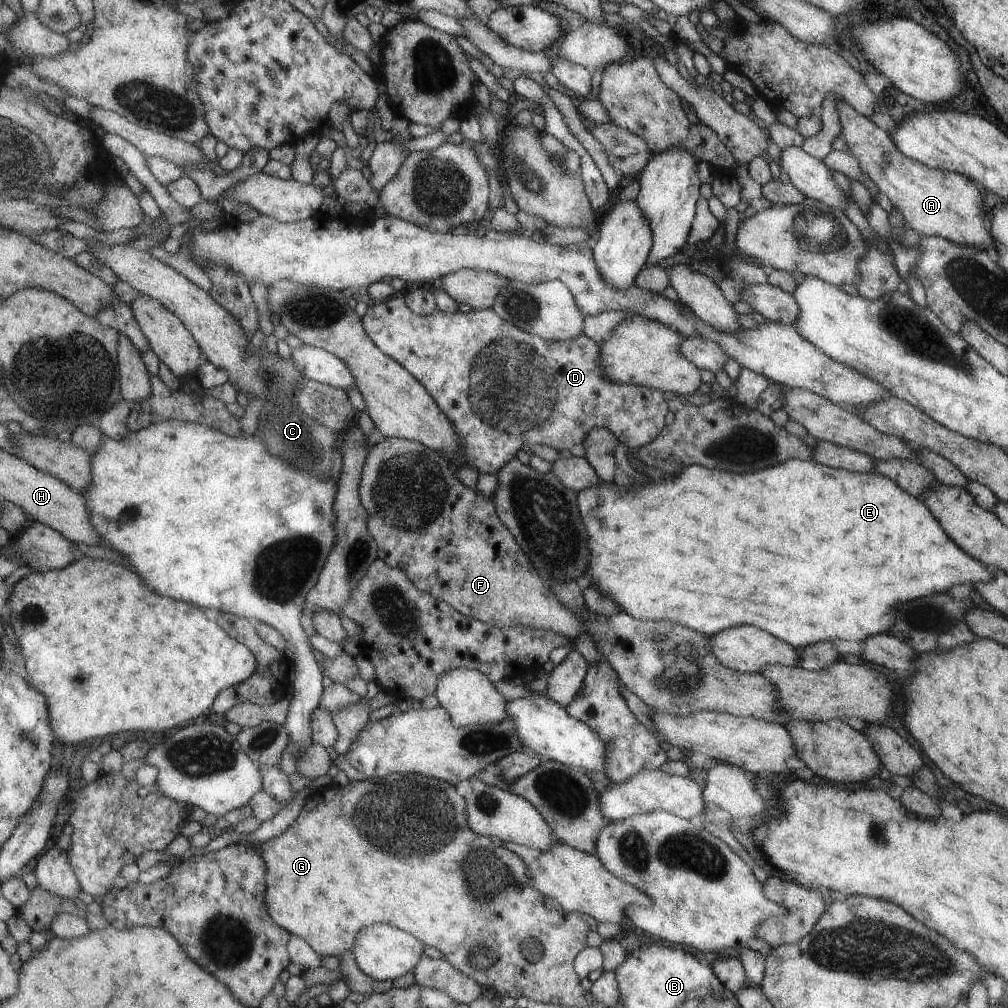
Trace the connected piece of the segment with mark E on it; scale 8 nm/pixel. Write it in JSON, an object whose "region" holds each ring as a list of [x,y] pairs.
{"region":[[[789,459],[765,470],[747,474],[729,474],[719,470],[705,470],[703,466],[685,466],[681,474],[667,476],[663,482],[645,484],[643,492],[641,486],[631,486],[625,492],[623,488],[611,484],[599,484],[579,490],[577,502],[581,502],[581,518],[585,518],[585,526],[589,526],[589,542],[593,542],[593,566],[589,566],[589,574],[585,574],[585,578],[593,586],[595,584],[601,586],[601,590],[605,590],[605,594],[609,594],[609,598],[617,602],[616,605],[620,610],[634,619],[671,620],[707,636],[725,630],[729,626],[751,624],[765,630],[767,634],[773,634],[775,638],[781,638],[783,642],[788,642],[797,649],[812,645],[819,640],[829,641],[829,638],[862,642],[874,634],[888,632],[887,628],[891,626],[895,614],[895,604],[899,602],[913,600],[913,596],[921,598],[931,592],[939,594],[955,584],[969,582],[973,586],[976,582],[992,581],[995,577],[985,564],[965,554],[956,543],[953,544],[953,541],[947,538],[947,532],[941,530],[942,526],[940,523],[937,524],[937,518],[929,514],[930,510],[923,502],[898,487],[896,482],[873,471],[858,473],[834,469],[813,460]]]}

